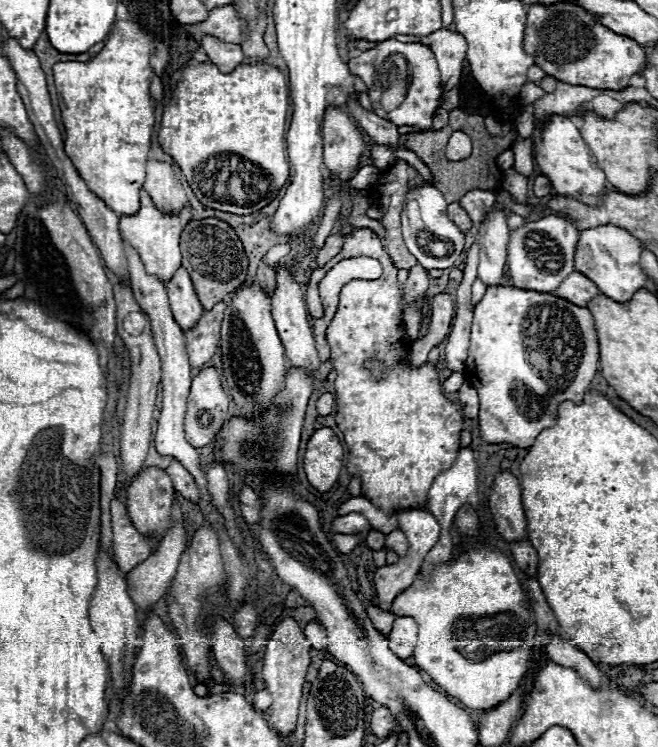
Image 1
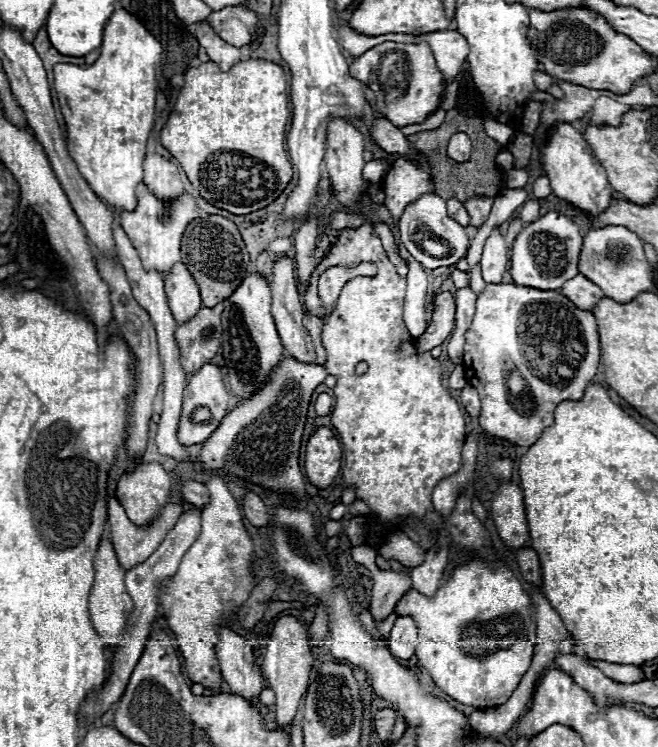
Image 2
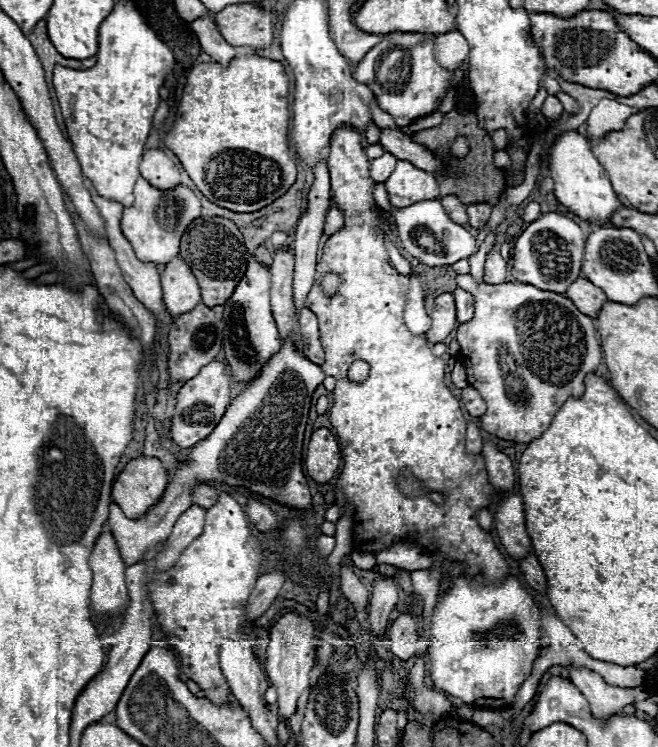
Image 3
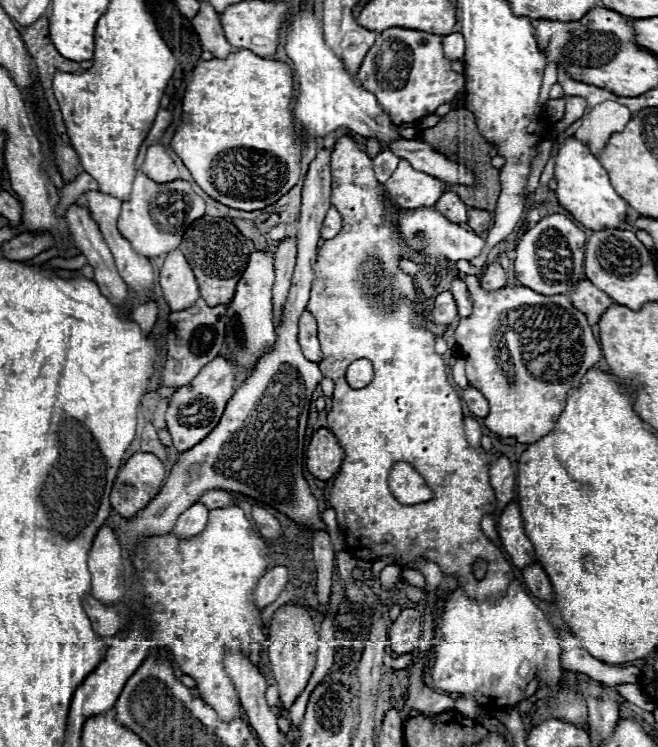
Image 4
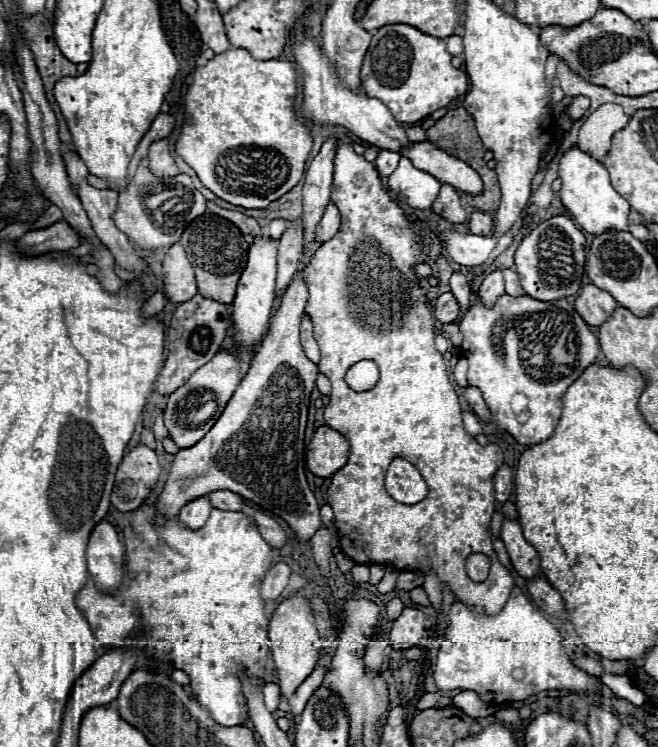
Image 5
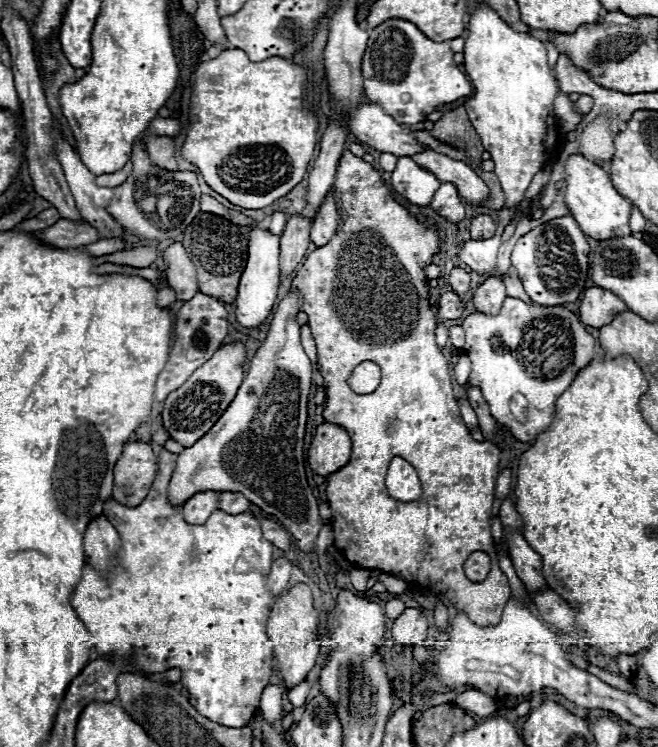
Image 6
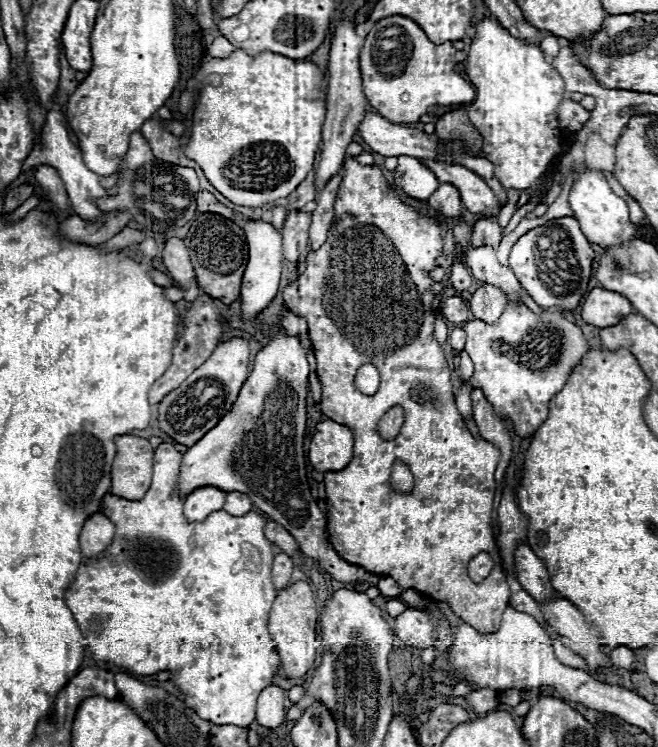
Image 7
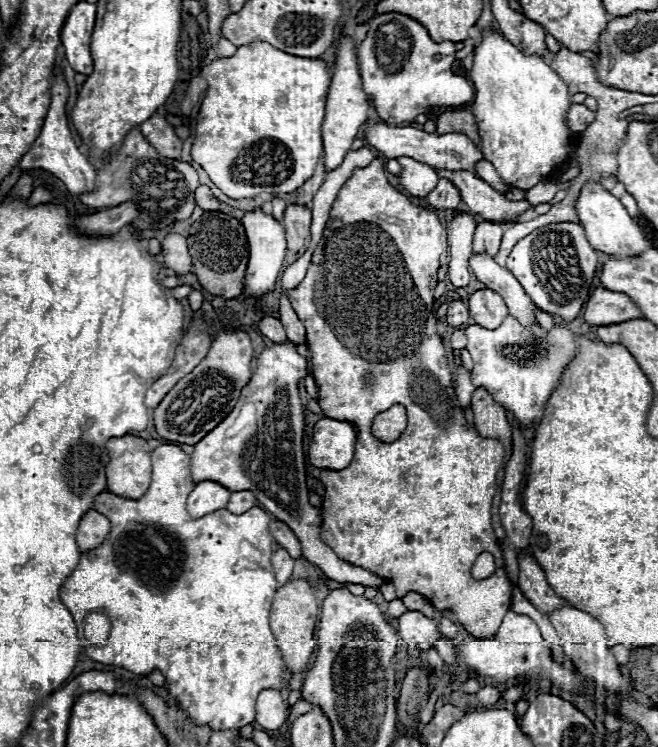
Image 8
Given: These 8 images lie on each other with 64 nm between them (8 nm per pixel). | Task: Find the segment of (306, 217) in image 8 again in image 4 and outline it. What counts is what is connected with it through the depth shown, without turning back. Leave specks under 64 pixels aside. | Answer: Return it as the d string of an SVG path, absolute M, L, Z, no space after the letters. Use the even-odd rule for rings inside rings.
M292 238L282 240L274 252L276 280L274 280L274 288L272 288L272 304L274 304L274 322L276 324L280 324L282 314L284 314L284 304L286 304L288 292L292 286L294 264L296 264L296 240L292 240Z

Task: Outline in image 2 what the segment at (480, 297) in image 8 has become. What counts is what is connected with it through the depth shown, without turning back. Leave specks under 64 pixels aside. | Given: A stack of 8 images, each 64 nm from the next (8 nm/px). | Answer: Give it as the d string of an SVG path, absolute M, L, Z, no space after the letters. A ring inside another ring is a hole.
M500 226L492 230L484 244L480 268L482 268L482 278L486 284L498 284L506 272L508 264L508 248L506 248L506 236Z

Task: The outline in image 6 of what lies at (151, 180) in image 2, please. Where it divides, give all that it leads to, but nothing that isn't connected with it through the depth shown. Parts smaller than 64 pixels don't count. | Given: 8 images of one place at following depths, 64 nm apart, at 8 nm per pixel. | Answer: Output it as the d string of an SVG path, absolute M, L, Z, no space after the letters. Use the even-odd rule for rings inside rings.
M152 136L148 140L148 154L152 164L170 172L178 170L176 158L174 158L174 142L170 136Z

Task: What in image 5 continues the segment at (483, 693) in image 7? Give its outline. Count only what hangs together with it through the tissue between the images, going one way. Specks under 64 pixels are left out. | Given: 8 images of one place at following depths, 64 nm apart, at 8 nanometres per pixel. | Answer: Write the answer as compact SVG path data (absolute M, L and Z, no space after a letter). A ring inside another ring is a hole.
M462 692L462 694L454 696L454 706L472 718L484 718L484 716L492 716L496 712L496 706L482 702L476 692Z

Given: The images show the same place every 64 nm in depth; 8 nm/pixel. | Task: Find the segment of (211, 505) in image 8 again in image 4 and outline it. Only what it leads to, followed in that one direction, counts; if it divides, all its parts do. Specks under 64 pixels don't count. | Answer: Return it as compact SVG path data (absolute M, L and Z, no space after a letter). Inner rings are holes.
M200 502L192 504L188 510L184 510L180 514L180 518L178 518L176 526L174 526L174 534L178 538L182 538L182 540L200 534L204 530L206 522L208 522L208 512L210 510L204 504L200 504Z

